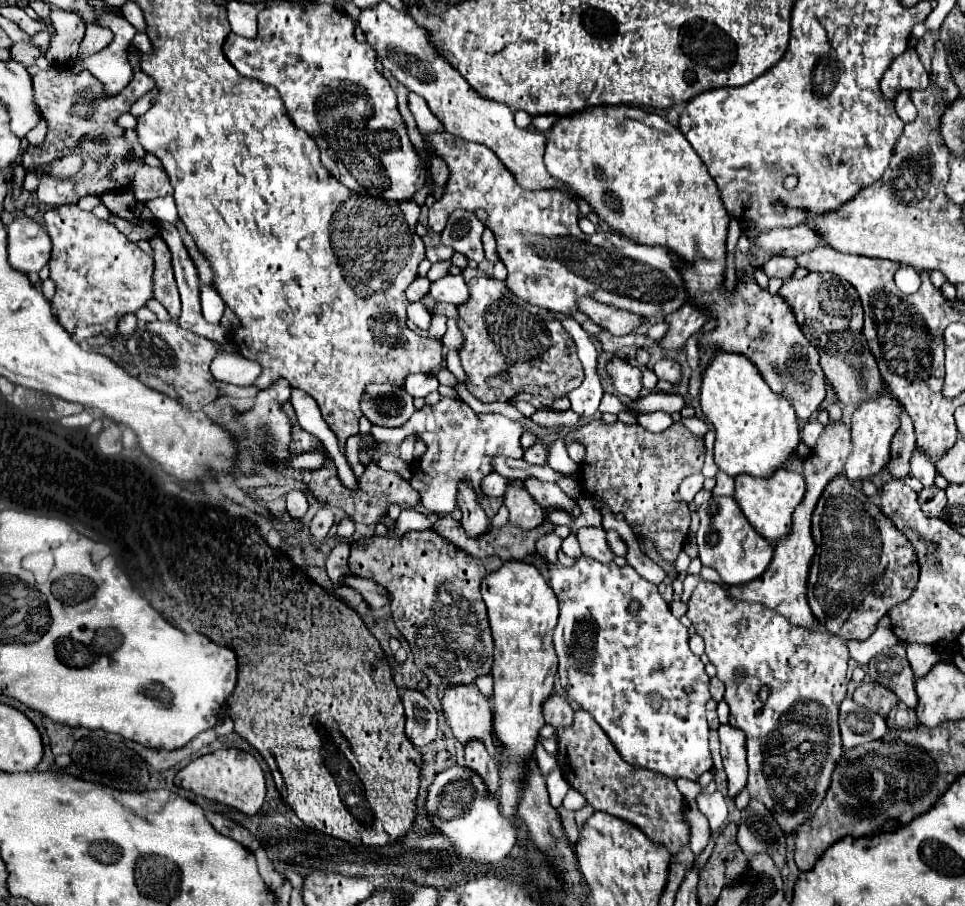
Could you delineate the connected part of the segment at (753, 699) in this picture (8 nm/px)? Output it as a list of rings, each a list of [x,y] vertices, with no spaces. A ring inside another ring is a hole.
[[[700,581],[688,601],[688,613],[686,617],[692,621],[692,625],[696,627],[696,633],[706,641],[706,655],[710,657],[710,661],[716,665],[718,669],[718,679],[724,681],[726,685],[726,695],[724,695],[724,701],[730,705],[730,725],[742,729],[746,733],[746,743],[748,743],[748,767],[750,767],[750,775],[748,775],[748,793],[758,799],[760,803],[764,803],[764,807],[772,813],[772,817],[776,819],[776,823],[780,825],[780,829],[784,833],[794,833],[800,825],[804,825],[812,815],[814,811],[818,809],[818,805],[822,803],[828,787],[830,787],[830,777],[832,777],[832,771],[834,767],[838,765],[838,761],[842,759],[842,739],[840,739],[840,729],[838,729],[838,711],[840,711],[840,703],[844,701],[846,697],[846,685],[848,685],[848,679],[846,679],[846,669],[848,669],[848,647],[842,639],[834,637],[834,635],[806,635],[806,631],[798,631],[798,627],[790,627],[790,623],[786,623],[786,619],[782,619],[782,615],[762,607],[760,603],[746,603],[746,601],[738,601],[738,599],[732,599],[728,595],[724,595],[726,591],[718,585],[718,583],[712,583],[712,581]],[[738,671],[744,671],[744,677],[740,683],[736,683],[736,673]],[[762,687],[768,687],[770,689],[770,695],[766,701],[760,701],[758,699],[758,693]]]

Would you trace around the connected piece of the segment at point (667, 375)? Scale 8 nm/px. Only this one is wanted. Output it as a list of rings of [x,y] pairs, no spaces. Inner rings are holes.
[[[662,359],[654,365],[654,373],[658,375],[658,379],[664,379],[664,381],[670,381],[670,383],[678,383],[680,377],[682,377],[682,371],[680,371],[680,365],[676,365],[674,361],[668,361],[668,359]]]

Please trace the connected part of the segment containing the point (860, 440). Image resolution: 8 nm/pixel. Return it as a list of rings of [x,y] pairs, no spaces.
[[[884,395],[862,403],[852,415],[852,453],[844,465],[850,481],[864,481],[880,473],[890,461],[890,441],[898,429],[898,401],[892,395]]]

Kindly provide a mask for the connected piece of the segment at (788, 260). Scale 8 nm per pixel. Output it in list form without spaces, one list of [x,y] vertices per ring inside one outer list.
[[[774,255],[768,263],[762,265],[768,277],[782,277],[782,279],[790,279],[794,275],[794,271],[798,269],[796,261],[792,257],[782,257],[782,255]]]

